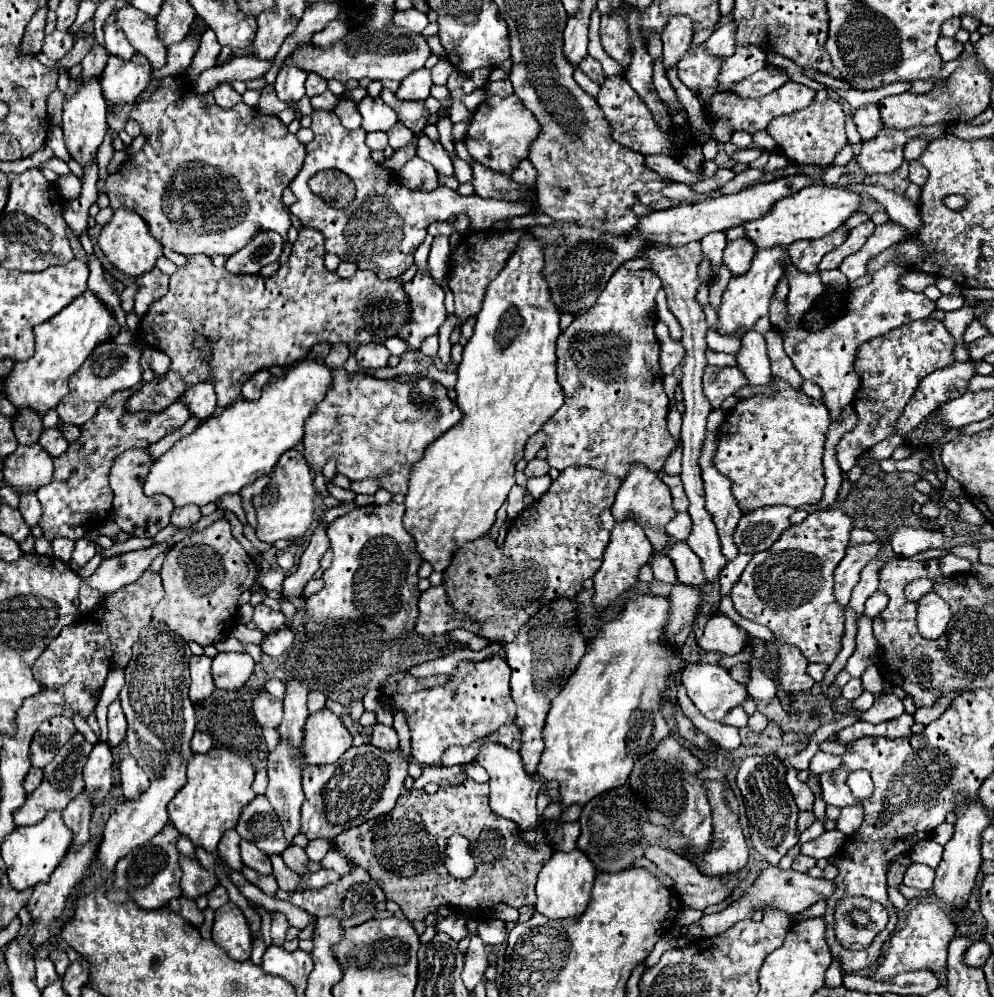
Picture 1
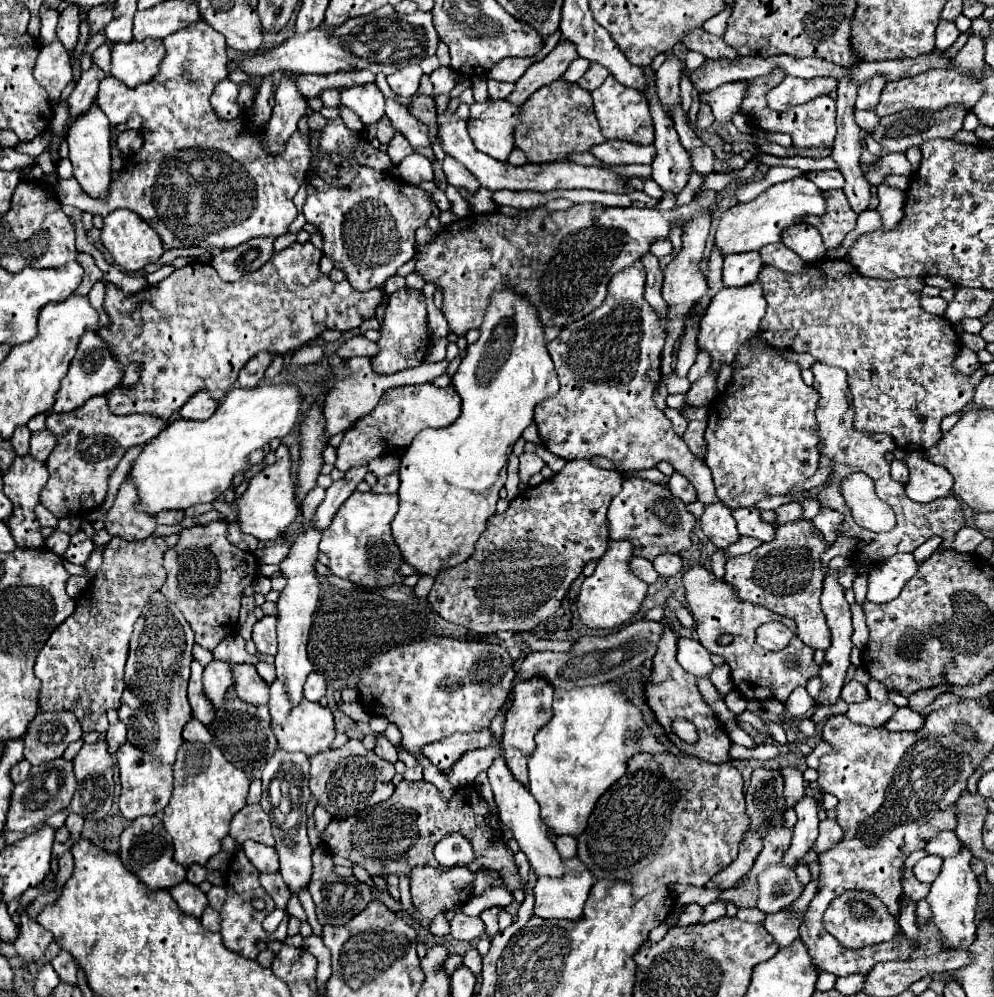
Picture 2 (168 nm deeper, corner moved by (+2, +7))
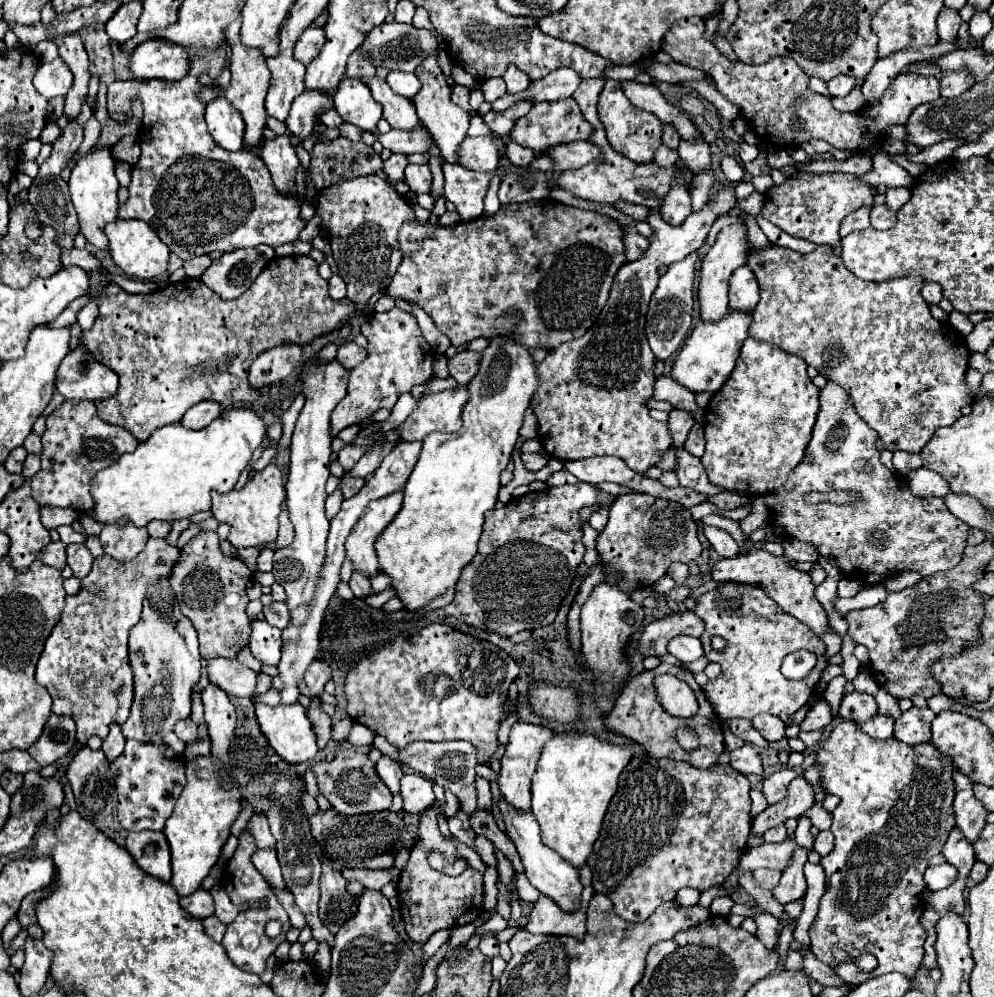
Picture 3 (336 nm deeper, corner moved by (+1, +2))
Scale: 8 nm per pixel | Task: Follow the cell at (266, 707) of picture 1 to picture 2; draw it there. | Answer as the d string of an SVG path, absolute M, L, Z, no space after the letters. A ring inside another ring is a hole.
M234 664L234 690L248 704L268 704L268 684L252 664Z

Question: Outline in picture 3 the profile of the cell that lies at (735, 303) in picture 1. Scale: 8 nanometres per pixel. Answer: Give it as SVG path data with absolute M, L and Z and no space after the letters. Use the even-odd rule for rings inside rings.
M727 311L719 321L699 321L691 333L691 337L685 341L679 357L673 365L673 379L677 379L683 387L687 387L693 393L707 391L717 393L723 383L729 379L735 361L739 357L739 349L743 341L749 335L749 327L753 323L753 317L743 311Z

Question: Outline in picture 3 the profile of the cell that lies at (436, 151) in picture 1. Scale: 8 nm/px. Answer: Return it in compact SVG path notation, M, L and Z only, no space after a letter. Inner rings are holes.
M379 77L367 81L367 87L371 89L375 101L383 105L383 117L389 121L393 129L405 129L405 131L417 129L419 117L415 113L413 101L407 101L397 93L393 93L391 87Z

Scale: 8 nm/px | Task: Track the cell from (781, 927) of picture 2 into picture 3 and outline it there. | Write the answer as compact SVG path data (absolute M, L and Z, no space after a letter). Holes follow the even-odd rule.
M789 949L789 951L787 951L785 968L792 971L798 971L803 969L803 958L800 955L800 953L798 953L797 951L793 951L792 949Z

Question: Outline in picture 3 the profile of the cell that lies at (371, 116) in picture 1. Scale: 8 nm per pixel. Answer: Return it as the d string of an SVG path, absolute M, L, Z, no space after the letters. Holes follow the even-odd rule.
M343 79L333 95L335 109L343 121L363 129L377 131L377 121L381 119L381 105L373 99L367 85L361 79Z

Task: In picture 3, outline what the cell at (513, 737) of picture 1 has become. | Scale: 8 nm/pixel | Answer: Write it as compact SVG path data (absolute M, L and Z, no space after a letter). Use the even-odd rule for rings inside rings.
M375 735L373 747L377 747L383 755L393 757L395 761L401 761L405 765L409 765L413 771L425 775L427 779L431 779L433 783L439 783L441 787L449 789L461 803L461 811L465 811L467 815L471 815L477 809L477 797L475 797L475 781L471 781L471 771L475 769L477 755L479 749L475 745L471 745L469 741L445 741L445 743L431 743L431 741L415 741L411 745L407 745L407 749L395 749L393 745L387 743L385 737Z

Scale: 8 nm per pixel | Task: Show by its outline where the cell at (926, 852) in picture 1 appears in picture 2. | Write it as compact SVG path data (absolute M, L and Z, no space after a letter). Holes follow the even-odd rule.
M946 830L946 832L940 832L938 836L934 836L928 844L926 844L926 852L930 854L936 854L936 856L956 856L960 852L960 840L954 832Z

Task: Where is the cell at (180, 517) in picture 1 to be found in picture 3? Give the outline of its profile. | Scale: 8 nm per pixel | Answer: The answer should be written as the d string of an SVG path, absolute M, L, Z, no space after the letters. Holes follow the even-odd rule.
M151 521L147 525L147 531L151 537L167 537L169 531L171 531L171 523L167 521Z

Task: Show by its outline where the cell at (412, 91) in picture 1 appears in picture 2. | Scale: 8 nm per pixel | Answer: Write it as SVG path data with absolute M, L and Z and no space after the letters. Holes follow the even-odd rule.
M408 64L406 68L400 68L398 72L388 76L388 84L394 94L398 96L414 96L418 92L422 68L418 64Z

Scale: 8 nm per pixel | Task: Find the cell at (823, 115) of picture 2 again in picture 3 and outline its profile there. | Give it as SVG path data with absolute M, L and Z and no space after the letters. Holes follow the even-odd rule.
M689 17L683 21L677 21L675 25L671 25L667 39L663 43L663 49L677 61L689 67L697 67L709 75L713 75L715 83L717 83L717 91L731 101L735 107L741 109L743 117L751 123L755 135L761 141L771 141L777 147L785 147L785 145L797 145L797 143L805 143L809 139L823 139L829 145L837 147L837 149L851 149L851 151L861 151L865 149L869 143L879 143L881 135L885 133L887 125L903 125L903 121L907 121L907 117L911 115L911 111L923 103L935 101L939 97L939 93L943 97L959 97L963 95L967 89L973 87L975 81L971 81L971 77L963 77L963 73L951 73L951 77L941 77L941 81L937 77L925 77L925 75L915 75L915 73L903 73L899 75L887 89L887 93L883 95L883 99L879 101L879 105L872 105L862 108L862 113L839 113L837 109L833 109L831 99L825 95L817 95L811 93L807 89L807 77L803 73L803 69L799 69L799 65L791 59L791 57L773 57L771 61L763 63L763 65L747 65L743 61L729 61L723 53L717 51L717 47L705 39L705 23L699 17ZM941 83L941 89L939 89ZM799 119L799 129L793 129L793 121Z

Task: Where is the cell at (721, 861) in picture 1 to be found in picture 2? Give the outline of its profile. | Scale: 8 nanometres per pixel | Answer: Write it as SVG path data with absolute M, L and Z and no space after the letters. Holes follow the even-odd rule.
M634 754L626 774L614 782L598 800L588 828L578 836L578 858L592 876L606 880L630 880L634 898L670 884L692 884L704 888L712 876L730 866L750 826L744 802L742 774L730 764L710 764L686 754Z

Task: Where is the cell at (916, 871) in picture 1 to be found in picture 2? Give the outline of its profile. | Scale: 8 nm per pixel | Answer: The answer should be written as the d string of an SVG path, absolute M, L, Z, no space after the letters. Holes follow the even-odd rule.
M926 856L914 866L914 874L920 882L934 882L940 874L940 868L942 868L942 858Z

